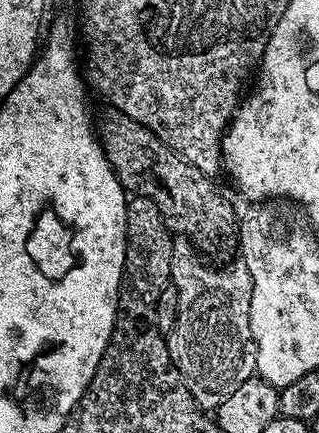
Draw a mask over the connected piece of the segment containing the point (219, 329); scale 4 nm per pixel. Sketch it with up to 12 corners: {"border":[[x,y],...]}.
{"border":[[173,242],[169,355],[202,408],[256,375],[252,278]]}

